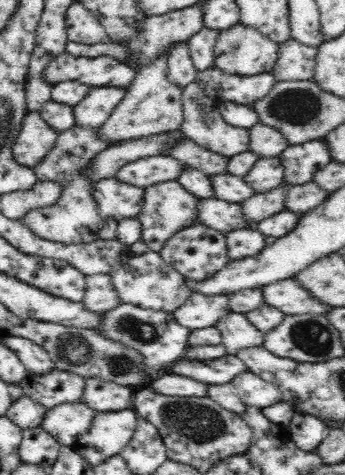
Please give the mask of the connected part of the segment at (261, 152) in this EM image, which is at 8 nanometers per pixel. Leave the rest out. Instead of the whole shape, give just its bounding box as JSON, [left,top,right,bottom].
[247,123,290,159]

